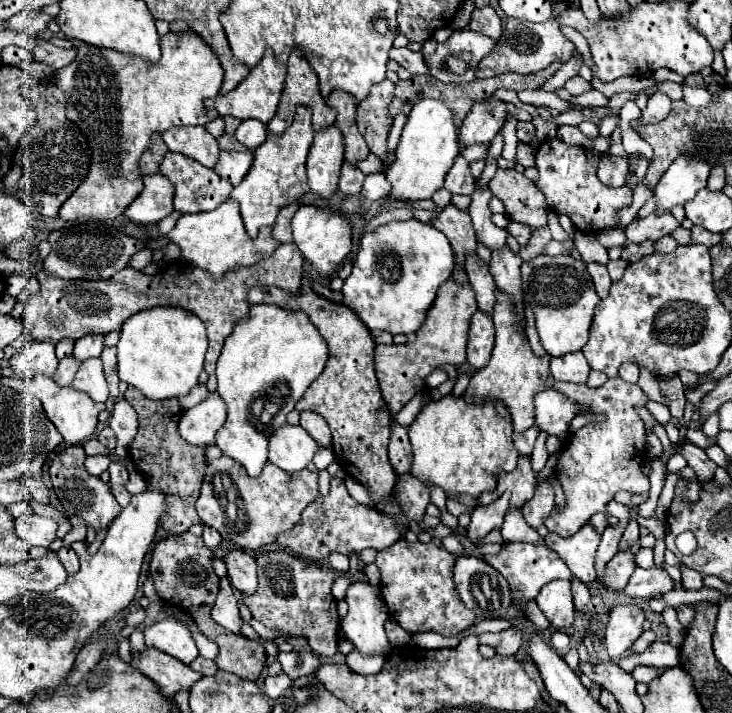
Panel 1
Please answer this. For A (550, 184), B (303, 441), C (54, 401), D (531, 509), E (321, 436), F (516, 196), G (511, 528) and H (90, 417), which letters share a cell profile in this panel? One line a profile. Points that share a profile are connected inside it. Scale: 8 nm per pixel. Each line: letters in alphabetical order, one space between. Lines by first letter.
A
B
C H
D
E
F
G

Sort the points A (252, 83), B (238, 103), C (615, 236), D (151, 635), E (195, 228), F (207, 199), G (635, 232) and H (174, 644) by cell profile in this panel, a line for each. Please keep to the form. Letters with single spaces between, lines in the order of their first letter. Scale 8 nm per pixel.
A B
C
D H
E
F
G

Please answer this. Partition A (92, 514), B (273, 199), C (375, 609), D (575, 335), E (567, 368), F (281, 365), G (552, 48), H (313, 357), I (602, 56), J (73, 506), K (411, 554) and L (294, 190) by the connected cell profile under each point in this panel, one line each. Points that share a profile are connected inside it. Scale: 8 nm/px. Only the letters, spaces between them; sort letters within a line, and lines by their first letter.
A J
B L
C
D
E
F H
G
I
K

